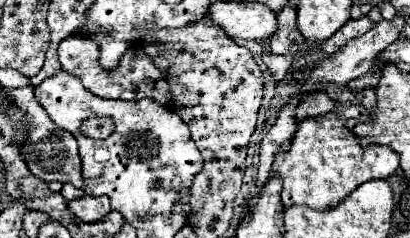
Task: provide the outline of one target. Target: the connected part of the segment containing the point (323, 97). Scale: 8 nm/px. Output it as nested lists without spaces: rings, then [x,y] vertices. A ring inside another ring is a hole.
[[[309,94],[307,98],[303,98],[303,106],[299,106],[297,110],[297,118],[305,120],[305,118],[319,118],[323,114],[329,114],[335,108],[335,102],[325,94]]]

